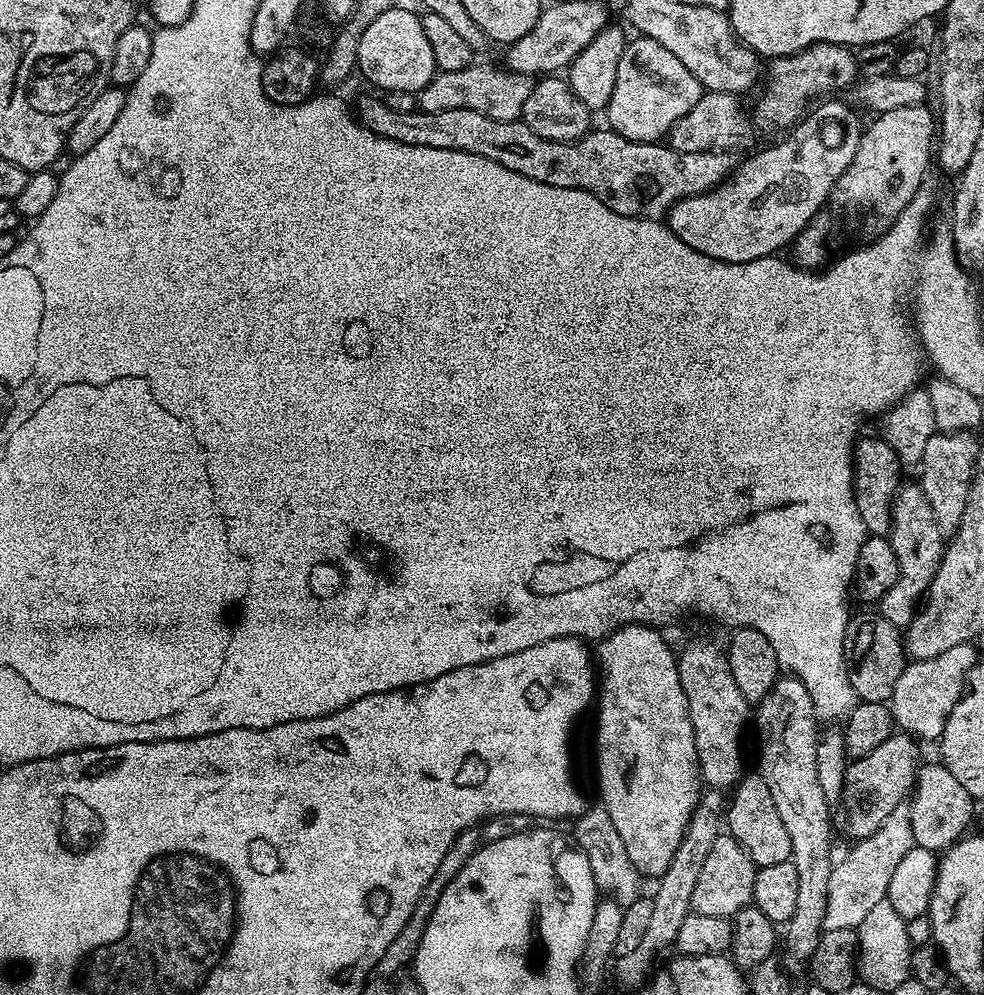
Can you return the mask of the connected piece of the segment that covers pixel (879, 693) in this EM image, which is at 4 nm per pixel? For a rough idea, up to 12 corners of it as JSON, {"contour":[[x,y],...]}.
{"contour":[[875,611],[853,615],[844,661],[857,701],[891,701],[904,636]]}

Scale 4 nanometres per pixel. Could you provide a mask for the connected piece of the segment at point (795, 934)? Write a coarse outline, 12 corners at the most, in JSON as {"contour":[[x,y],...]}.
{"contour":[[792,674],[755,705],[758,775],[790,834],[798,906],[782,964],[805,971],[834,865],[818,717]]}

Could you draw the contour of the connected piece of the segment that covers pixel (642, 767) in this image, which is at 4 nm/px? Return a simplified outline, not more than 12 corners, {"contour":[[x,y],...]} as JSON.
{"contour":[[598,644],[599,799],[644,878],[702,795],[678,656]]}

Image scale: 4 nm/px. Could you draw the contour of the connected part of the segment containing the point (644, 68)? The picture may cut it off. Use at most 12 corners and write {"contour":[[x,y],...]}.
{"contour":[[649,36],[624,45],[606,109],[660,142],[698,102],[694,74]]}

